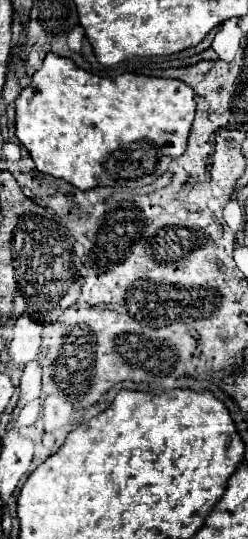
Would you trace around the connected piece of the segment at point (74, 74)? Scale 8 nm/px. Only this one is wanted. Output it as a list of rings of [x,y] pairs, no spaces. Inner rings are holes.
[[[48,53],[30,85],[16,99],[16,137],[28,149],[40,173],[64,179],[82,191],[98,185],[136,189],[154,183],[170,161],[186,151],[194,109],[194,91],[184,81],[134,73],[106,79],[76,67],[72,59]]]

